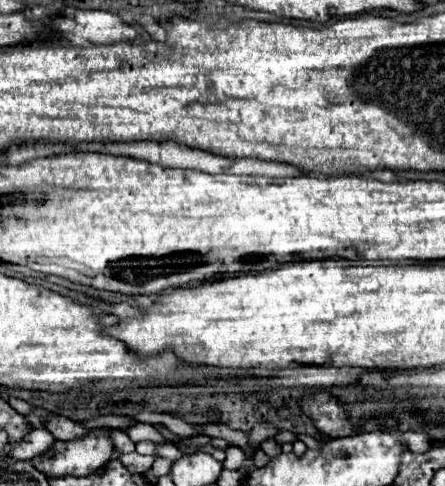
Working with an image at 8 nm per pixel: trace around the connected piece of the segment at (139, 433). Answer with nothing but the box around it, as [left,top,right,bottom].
[125,423,169,445]

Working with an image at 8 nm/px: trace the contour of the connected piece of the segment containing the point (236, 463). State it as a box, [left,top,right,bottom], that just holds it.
[223,447,245,469]

